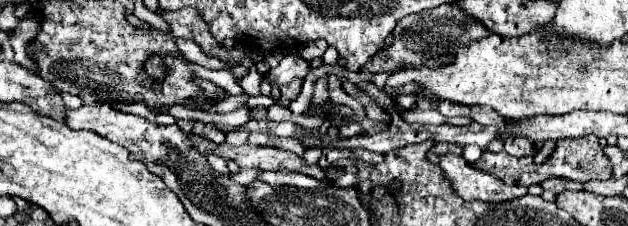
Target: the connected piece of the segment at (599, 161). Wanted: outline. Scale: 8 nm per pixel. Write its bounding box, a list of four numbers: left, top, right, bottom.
[556,136,612,182]

